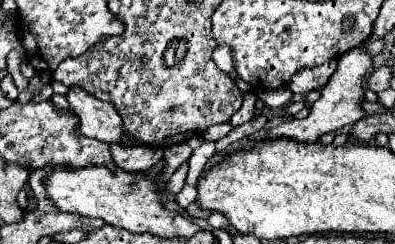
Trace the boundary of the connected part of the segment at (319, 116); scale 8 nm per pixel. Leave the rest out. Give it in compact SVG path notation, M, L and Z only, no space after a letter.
M368 41L362 43L358 49L352 49L338 59L338 71L320 89L320 99L312 105L306 119L290 119L290 121L286 121L278 127L272 127L272 129L266 131L264 139L292 139L292 141L298 141L298 143L316 143L324 133L336 131L336 129L342 129L346 125L352 125L352 123L360 121L366 115L364 109L360 107L360 103L364 101L362 85L366 81L366 75L374 69L372 57L368 53L364 53L366 45L368 45Z

